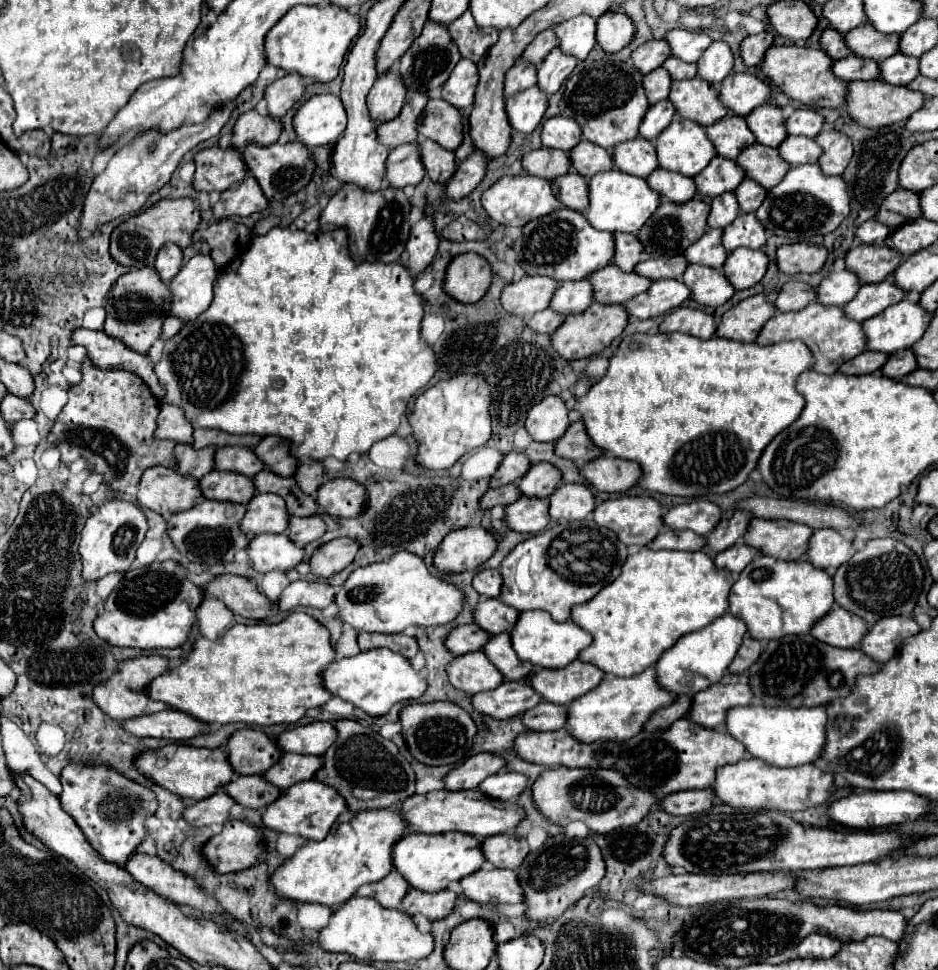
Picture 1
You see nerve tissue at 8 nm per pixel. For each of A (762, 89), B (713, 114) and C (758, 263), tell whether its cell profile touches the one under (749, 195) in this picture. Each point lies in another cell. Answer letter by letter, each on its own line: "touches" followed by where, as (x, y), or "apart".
A: apart
B: apart
C: apart

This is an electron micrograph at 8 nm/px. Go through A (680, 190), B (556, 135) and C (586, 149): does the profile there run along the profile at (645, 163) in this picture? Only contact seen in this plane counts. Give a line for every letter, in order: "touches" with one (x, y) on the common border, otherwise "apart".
A: touches (650, 172)
B: apart
C: touches (611, 159)

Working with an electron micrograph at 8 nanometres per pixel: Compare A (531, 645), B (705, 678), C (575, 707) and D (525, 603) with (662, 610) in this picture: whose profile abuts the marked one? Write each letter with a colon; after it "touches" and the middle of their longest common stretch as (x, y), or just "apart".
A: touches (583, 630)
B: touches (686, 634)
C: touches (629, 676)
D: touches (602, 588)

